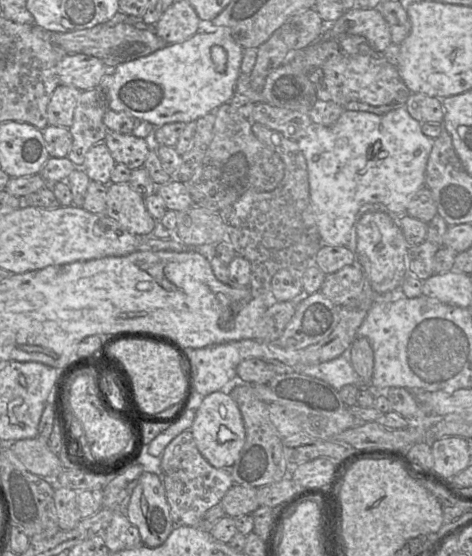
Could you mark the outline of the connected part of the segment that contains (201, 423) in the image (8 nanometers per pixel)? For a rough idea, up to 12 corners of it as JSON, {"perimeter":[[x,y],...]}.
{"perimeter":[[231,386],[199,398],[190,429],[202,456],[229,470],[246,440]]}

